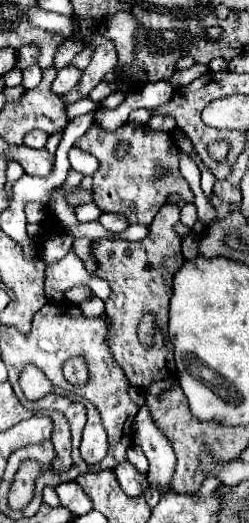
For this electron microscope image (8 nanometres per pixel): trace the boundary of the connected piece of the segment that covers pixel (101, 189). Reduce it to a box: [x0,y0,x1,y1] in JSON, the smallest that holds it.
[75,122,193,224]

